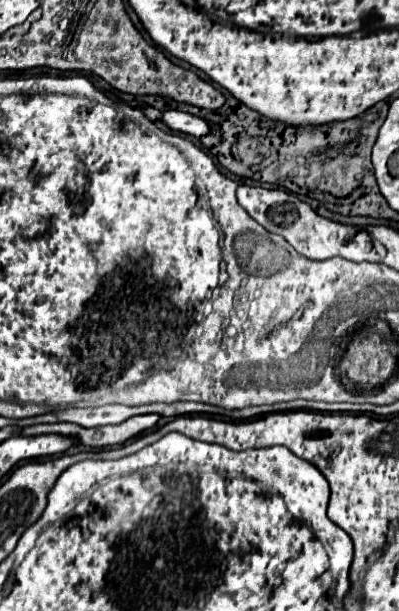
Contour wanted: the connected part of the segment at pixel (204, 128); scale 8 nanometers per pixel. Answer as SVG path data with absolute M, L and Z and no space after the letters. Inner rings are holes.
M167 110L167 112L163 112L163 122L175 132L183 132L183 134L189 134L195 138L209 134L209 124L203 118L187 114L187 112Z

